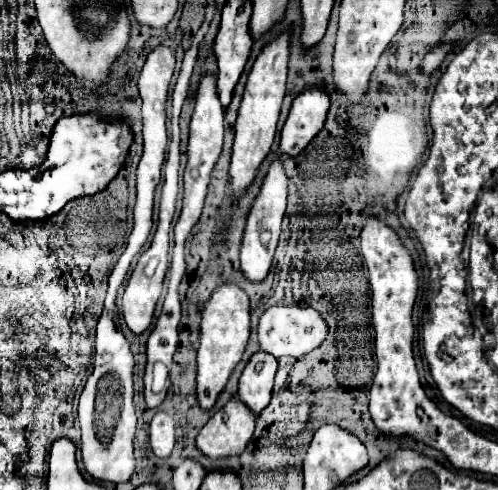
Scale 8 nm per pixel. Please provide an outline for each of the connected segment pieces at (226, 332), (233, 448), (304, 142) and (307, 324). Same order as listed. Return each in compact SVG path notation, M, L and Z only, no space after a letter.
M224 284L214 290L210 302L202 312L202 336L198 348L198 404L202 410L212 410L220 392L224 390L232 370L242 360L250 336L250 304L248 296L236 284Z
M234 398L200 430L196 448L208 458L240 456L254 434L254 420L254 414L246 406L238 406L238 398Z
M322 86L304 90L296 96L290 116L282 128L280 154L296 158L310 144L310 140L322 130L330 98Z
M270 306L258 324L258 342L260 350L268 352L276 358L280 356L302 356L312 352L316 346L324 342L328 334L328 326L322 316L314 308L300 308L300 306Z

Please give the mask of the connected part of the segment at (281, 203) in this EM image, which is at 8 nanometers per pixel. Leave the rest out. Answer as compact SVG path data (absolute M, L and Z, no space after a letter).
M278 158L276 162L272 162L268 176L264 178L262 190L260 190L258 198L254 200L254 206L246 220L246 232L244 232L244 240L242 240L242 248L240 248L240 262L242 262L242 274L248 282L266 280L266 276L272 268L272 258L274 258L274 250L278 244L278 236L280 236L280 224L284 218L284 210L286 210L286 188L288 188L286 174L284 174L282 162Z

